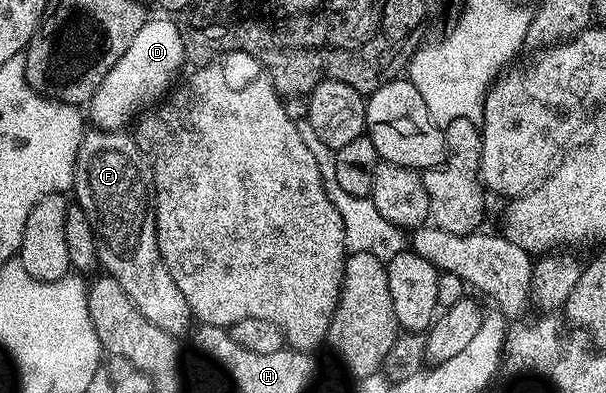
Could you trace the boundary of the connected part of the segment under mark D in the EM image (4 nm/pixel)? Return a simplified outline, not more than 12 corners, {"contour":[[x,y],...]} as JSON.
{"contour":[[148,18],[89,100],[90,122],[123,131],[172,90],[183,35]]}

